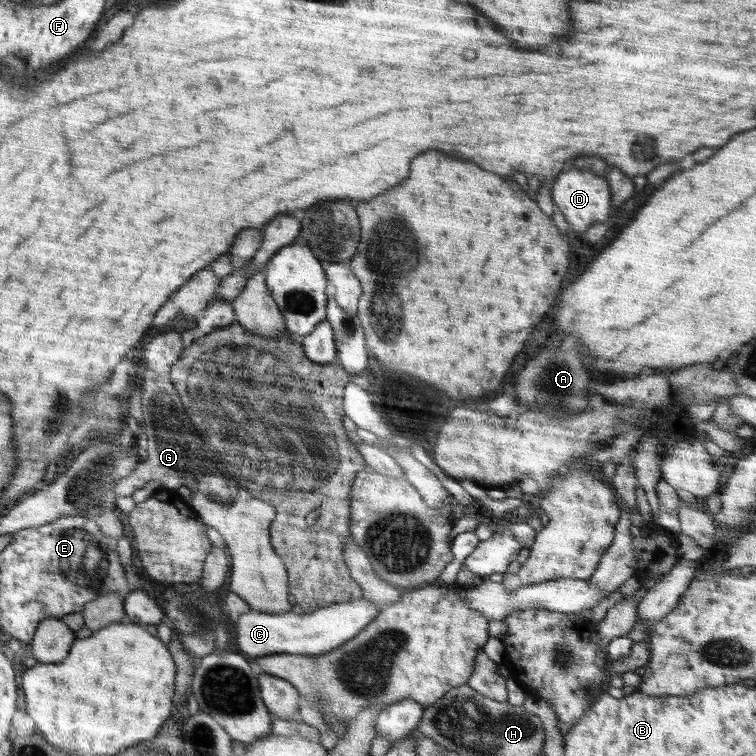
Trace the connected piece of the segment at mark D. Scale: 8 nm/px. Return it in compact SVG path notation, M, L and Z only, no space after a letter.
M570 170L570 172L562 172L554 186L552 186L552 196L554 196L554 204L560 212L565 216L566 222L570 226L570 230L576 232L578 236L585 234L590 226L597 222L608 222L608 218L612 216L611 192L608 182L588 170Z

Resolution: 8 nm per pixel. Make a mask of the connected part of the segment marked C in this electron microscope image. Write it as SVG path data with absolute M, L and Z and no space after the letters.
M365 598L329 604L319 607L314 612L304 612L302 615L291 610L280 614L250 610L235 616L233 627L236 630L236 639L233 648L251 657L263 657L274 653L318 655L350 641L381 610L382 608Z

